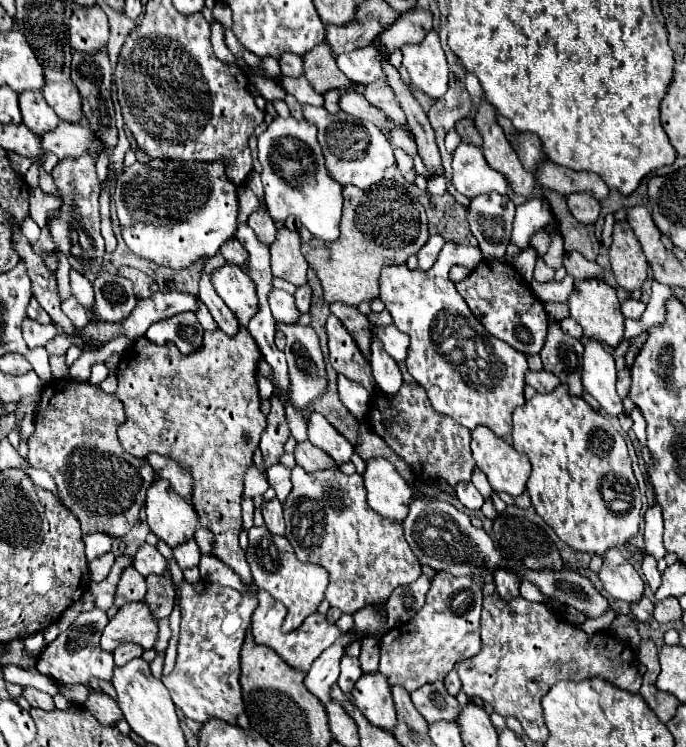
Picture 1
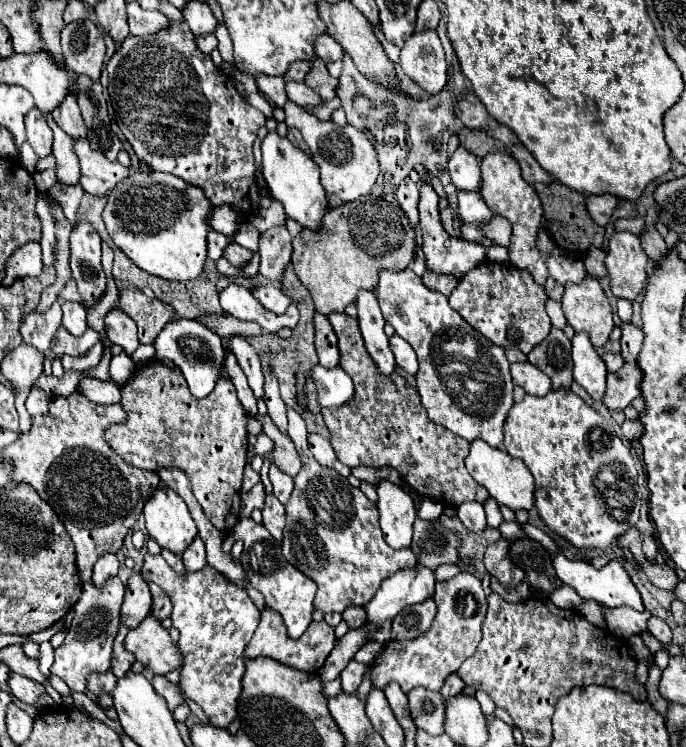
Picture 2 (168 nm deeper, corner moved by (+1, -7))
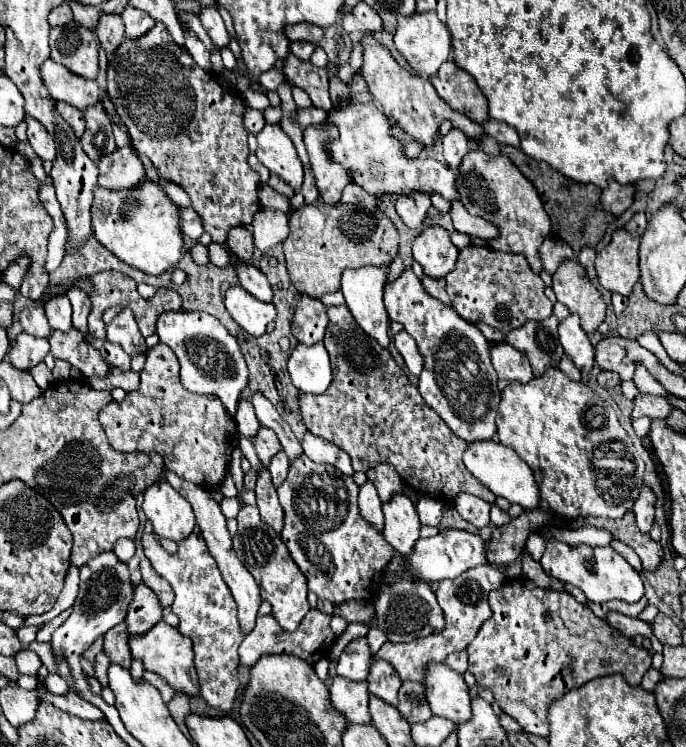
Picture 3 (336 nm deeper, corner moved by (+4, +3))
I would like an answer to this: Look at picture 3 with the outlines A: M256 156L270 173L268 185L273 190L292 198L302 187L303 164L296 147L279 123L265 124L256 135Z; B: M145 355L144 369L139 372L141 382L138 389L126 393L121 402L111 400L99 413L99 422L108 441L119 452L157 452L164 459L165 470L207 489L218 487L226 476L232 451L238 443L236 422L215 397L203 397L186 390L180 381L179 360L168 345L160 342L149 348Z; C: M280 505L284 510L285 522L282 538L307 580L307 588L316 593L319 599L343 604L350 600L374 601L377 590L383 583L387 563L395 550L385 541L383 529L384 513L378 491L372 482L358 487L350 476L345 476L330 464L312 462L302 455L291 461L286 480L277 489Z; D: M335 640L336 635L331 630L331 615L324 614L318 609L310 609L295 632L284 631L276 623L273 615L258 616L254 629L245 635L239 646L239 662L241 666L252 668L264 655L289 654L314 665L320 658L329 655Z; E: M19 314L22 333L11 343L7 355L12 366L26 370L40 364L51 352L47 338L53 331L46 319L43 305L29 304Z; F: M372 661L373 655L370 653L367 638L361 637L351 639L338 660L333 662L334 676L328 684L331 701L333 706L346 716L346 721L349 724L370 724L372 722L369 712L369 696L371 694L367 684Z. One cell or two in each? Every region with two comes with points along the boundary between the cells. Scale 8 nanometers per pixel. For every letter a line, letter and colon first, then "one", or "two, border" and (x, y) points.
A: two, border (271, 173), (276, 173), (295, 191)
B: one
C: two, border (359, 487), (356, 498), (358, 513), (382, 533)
D: one
E: two, border (22, 331), (34, 336), (46, 338)
F: two, border (334, 675), (350, 679), (366, 681)

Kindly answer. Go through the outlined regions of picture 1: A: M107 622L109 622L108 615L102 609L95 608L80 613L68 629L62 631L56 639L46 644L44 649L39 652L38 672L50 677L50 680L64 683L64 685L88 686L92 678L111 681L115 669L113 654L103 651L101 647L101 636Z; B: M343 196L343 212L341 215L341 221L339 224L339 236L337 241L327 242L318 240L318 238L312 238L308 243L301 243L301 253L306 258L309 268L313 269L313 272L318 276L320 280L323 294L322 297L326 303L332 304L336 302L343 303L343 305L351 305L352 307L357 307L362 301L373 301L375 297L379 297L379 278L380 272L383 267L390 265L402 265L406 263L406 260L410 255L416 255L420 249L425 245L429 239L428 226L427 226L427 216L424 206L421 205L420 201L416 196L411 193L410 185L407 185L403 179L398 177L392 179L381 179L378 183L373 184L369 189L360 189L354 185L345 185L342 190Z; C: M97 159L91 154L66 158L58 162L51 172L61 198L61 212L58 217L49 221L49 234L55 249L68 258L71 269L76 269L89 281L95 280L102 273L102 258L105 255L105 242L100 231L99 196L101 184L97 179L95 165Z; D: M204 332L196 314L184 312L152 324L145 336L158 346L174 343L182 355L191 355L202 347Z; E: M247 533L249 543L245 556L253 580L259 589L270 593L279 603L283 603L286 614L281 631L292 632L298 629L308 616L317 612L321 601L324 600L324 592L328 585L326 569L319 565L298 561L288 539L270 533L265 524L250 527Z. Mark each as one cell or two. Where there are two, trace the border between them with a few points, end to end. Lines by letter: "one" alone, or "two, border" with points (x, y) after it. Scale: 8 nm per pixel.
A: one
B: one
C: one
D: one
E: one

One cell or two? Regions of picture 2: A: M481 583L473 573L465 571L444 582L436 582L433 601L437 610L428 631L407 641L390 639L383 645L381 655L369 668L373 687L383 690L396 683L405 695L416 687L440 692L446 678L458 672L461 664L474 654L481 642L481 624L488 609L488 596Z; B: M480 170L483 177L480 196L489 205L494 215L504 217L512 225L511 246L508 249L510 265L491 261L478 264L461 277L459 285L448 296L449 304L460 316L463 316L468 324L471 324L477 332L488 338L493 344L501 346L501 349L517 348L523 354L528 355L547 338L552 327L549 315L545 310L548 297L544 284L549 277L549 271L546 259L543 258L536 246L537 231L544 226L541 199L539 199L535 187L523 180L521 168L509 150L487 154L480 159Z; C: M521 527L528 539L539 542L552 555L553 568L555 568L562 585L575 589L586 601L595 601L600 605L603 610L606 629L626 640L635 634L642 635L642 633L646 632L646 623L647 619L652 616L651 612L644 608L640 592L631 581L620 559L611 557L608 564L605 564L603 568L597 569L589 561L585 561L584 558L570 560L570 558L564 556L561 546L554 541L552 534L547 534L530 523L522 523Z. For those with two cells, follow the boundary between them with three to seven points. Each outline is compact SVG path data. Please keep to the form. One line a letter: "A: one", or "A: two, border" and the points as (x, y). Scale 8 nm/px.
A: one
B: two, border (510, 265), (526, 270), (537, 283), (543, 286)
C: two, border (600, 605), (603, 604), (609, 607), (628, 606), (639, 611), (645, 610)

